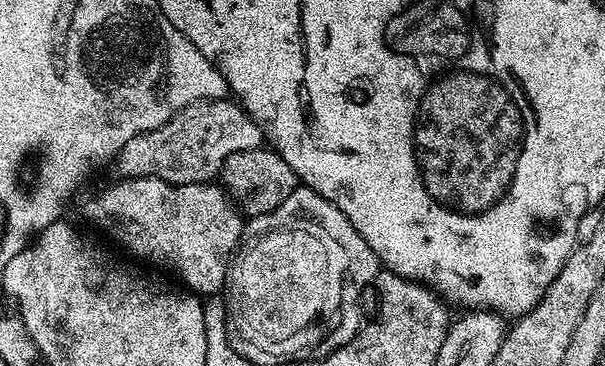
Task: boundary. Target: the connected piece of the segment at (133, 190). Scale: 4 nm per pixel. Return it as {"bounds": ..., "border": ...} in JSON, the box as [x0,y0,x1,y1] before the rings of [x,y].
{"bounds":[88,176,236,295],"border":[[[131,176],[123,181],[127,182],[101,191],[88,204],[88,220],[108,230],[133,257],[176,270],[190,293],[218,295],[215,293],[224,289],[225,278],[215,273],[228,265],[229,258],[211,250],[223,250],[236,241],[235,210],[226,189],[211,182],[181,186],[154,176]]]}

